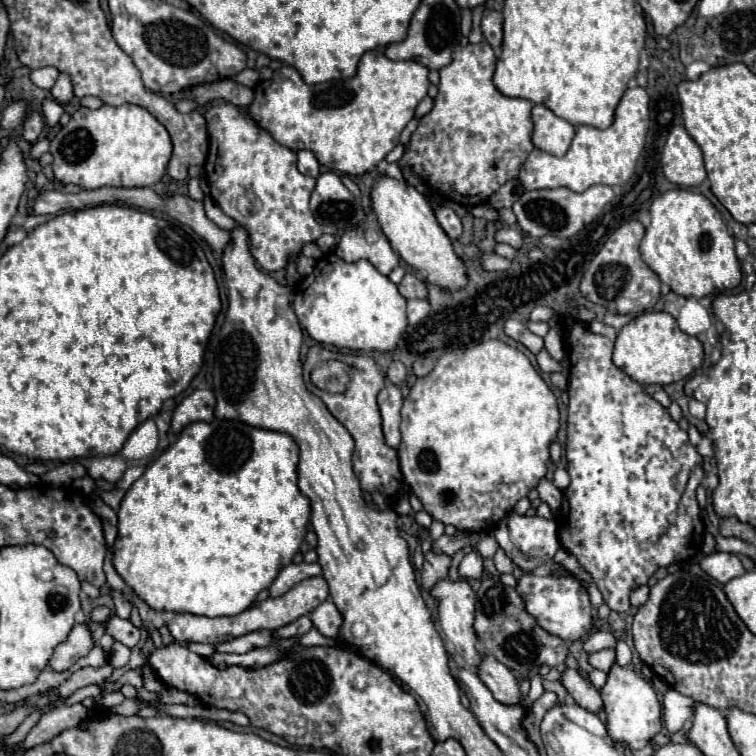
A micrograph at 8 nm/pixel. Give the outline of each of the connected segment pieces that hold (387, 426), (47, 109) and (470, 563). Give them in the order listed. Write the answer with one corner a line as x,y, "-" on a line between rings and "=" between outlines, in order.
389,384
379,392
377,396
377,404
381,410
381,418
383,418
383,434
385,434
385,442
393,448
399,446
401,442
401,434
399,434
399,422
401,422
401,406
403,406
403,396
399,392
399,388
395,384
=
45,98
42,103
42,113
45,118
49,118
49,126
55,126
63,114
63,106
53,98
=
471,550
463,556
461,564
459,564
459,574
465,576
465,578
481,578
483,574
483,558

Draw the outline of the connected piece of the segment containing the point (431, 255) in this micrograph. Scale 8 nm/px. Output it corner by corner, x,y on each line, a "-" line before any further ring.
385,174
379,176
371,190
371,206
393,250
397,250
401,260
405,260
409,266
425,272
427,282
443,286
447,290
457,290
459,286
463,286
463,282
467,282
467,274
463,274
463,260
455,254
449,236
439,226
429,200
411,184
389,178

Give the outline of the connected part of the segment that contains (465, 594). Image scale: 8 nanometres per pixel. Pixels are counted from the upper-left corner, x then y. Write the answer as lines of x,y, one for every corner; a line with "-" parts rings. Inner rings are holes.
443,578
431,588
431,596
437,600
437,620
441,624
441,630
453,648
453,652
461,654
471,666
479,662
479,650
477,650
477,638
473,630
473,614
475,614
475,592
467,584
467,580
449,580

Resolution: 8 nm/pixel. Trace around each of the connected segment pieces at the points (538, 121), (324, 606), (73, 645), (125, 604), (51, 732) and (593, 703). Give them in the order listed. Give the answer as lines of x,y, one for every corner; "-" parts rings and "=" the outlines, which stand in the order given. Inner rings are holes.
533,106
533,144
555,156
563,156
575,136
575,126
555,116
547,106
=
327,598
325,602
321,602
313,612
311,612
311,622
313,626
323,634
323,636
329,636
329,638
335,638
339,628
341,628
341,622
343,622
343,616
339,614
337,606
333,604
331,598
=
75,624
67,642
63,642
55,648
55,654
49,662
49,666
53,670
67,670
79,658
87,656
93,646
95,646
95,642
93,642
93,636
91,636
91,628
87,624
=
113,590
111,596
113,596
113,600
115,600
115,614
117,614
119,618
123,618
123,620
129,620
129,616
131,616
131,602
125,600
117,590
=
73,704
73,706
59,706
53,712
47,712
41,716
37,726
27,734
25,738
25,748
33,748
45,742
51,742
57,734
61,734
67,728
79,726
87,718
87,708
83,704
=
565,668
561,682
581,708
585,708
593,714
597,714
603,708
603,700
601,700
599,690
593,688
593,684
589,680
585,680
577,670

